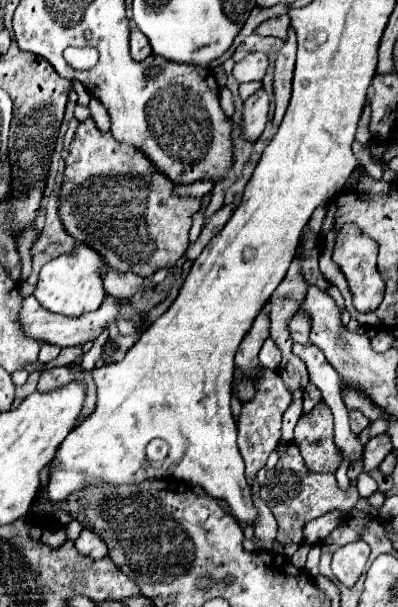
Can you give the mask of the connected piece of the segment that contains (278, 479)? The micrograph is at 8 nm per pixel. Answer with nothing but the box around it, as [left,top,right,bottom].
[260,444,360,544]

